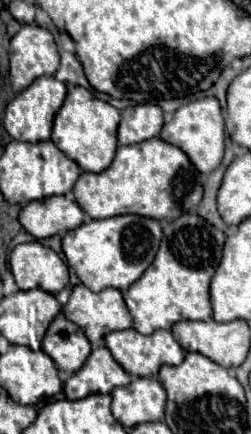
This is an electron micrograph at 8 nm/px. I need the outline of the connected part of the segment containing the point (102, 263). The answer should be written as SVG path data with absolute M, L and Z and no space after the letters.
M125 214L125 216L113 216L105 220L89 220L81 224L75 230L69 230L63 236L63 254L67 258L69 268L75 270L79 280L93 292L101 292L105 288L117 288L125 290L129 288L139 276L149 268L153 262L161 242L161 224L155 218L145 218L145 216L135 216L135 214Z

